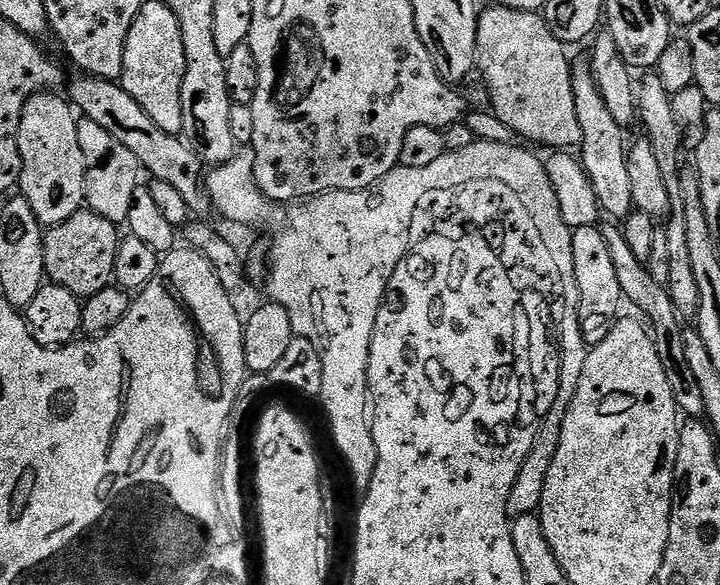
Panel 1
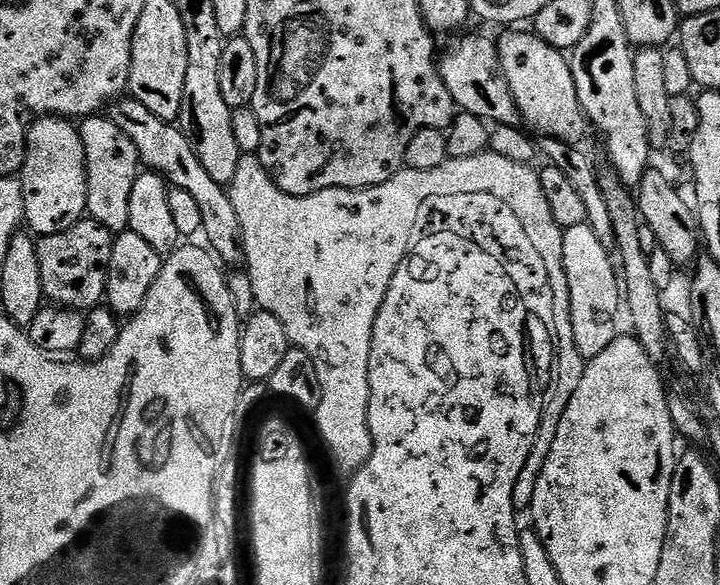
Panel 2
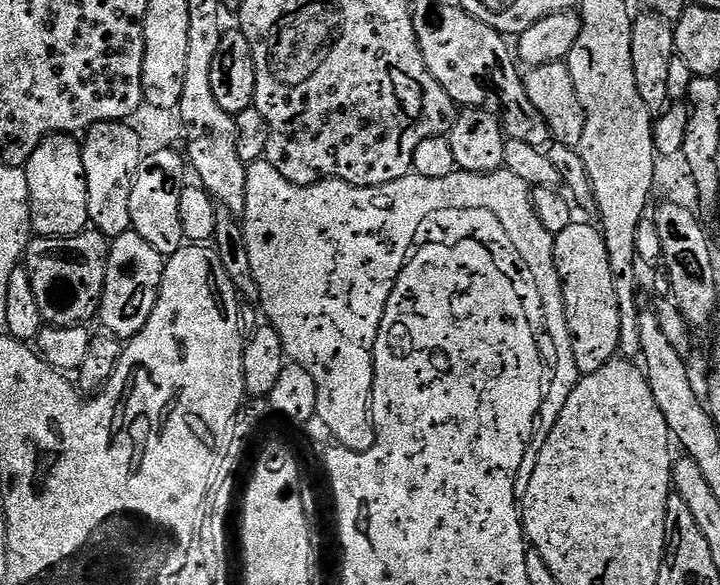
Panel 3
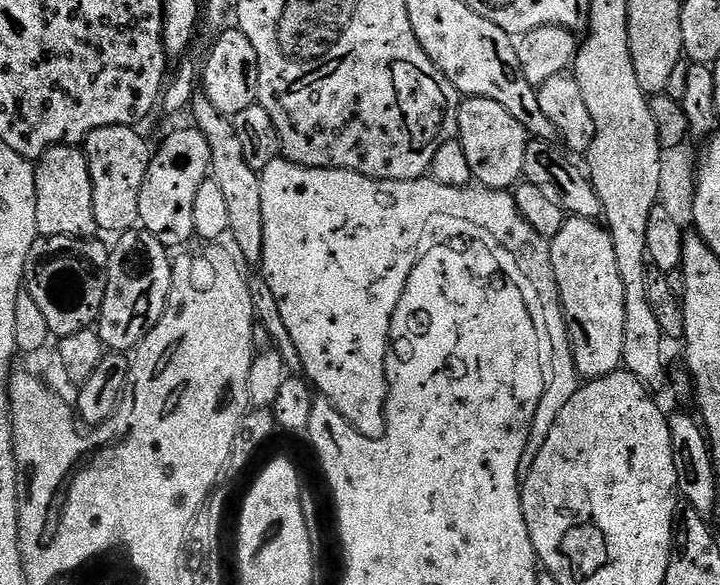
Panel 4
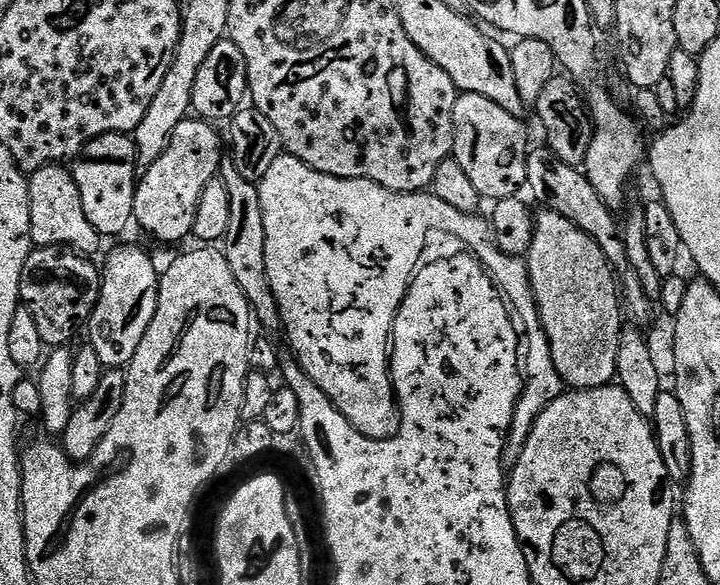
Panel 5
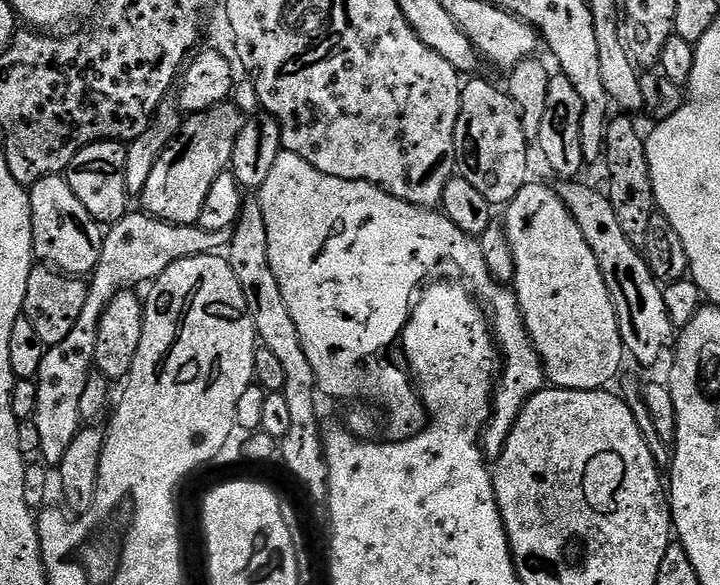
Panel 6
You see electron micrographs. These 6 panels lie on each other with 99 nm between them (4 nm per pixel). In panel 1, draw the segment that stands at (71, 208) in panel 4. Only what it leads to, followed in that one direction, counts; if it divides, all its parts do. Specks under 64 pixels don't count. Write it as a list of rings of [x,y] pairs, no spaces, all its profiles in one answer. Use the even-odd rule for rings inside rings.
[[[49,90],[30,97],[16,131],[16,145],[22,158],[18,192],[30,202],[30,210],[34,210],[40,225],[48,230],[67,225],[64,223],[79,208],[85,207],[84,159],[82,146],[78,146],[78,116],[63,95],[55,96],[54,93]]]

